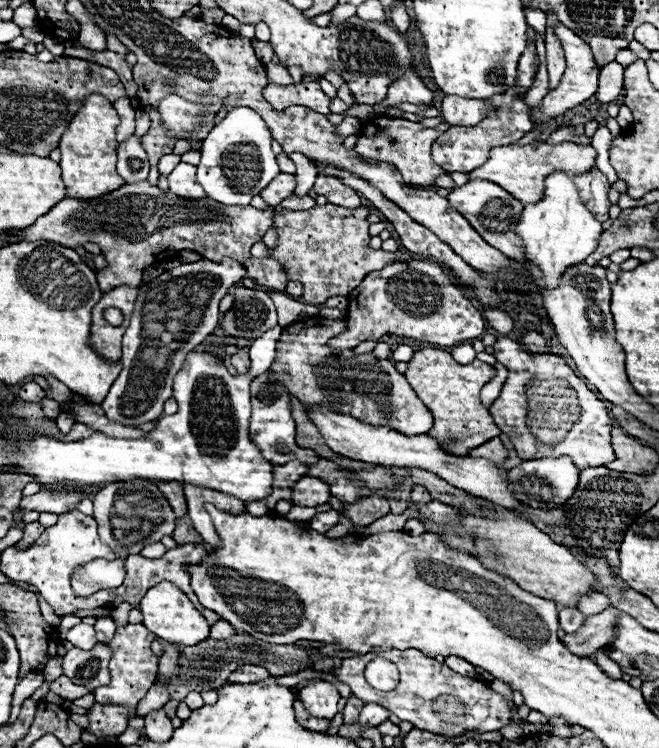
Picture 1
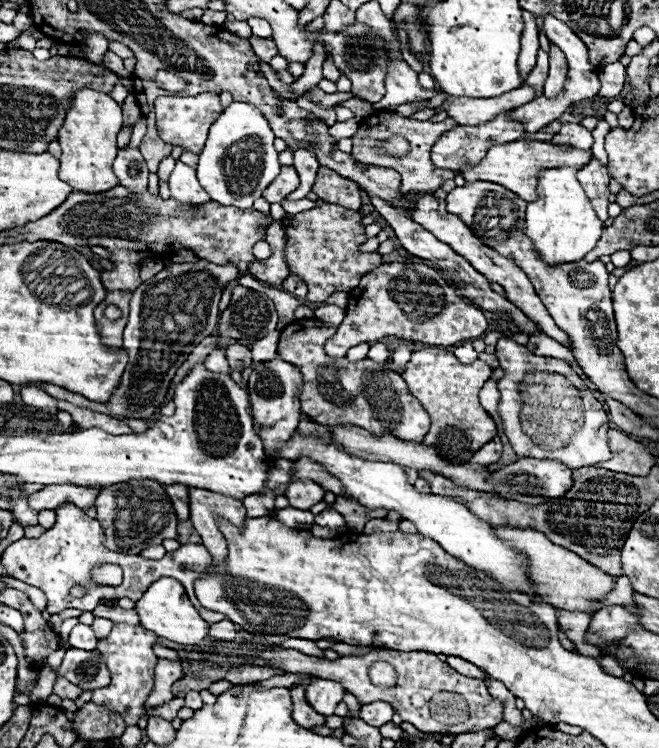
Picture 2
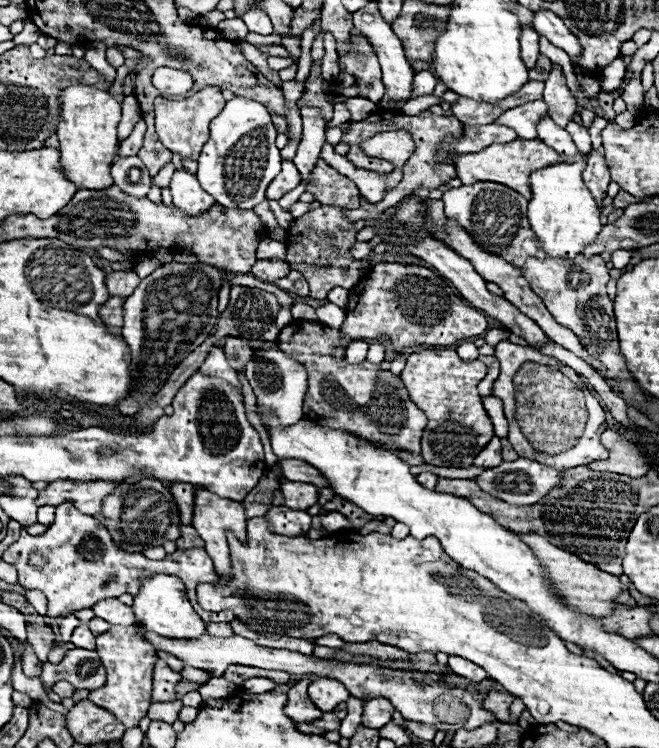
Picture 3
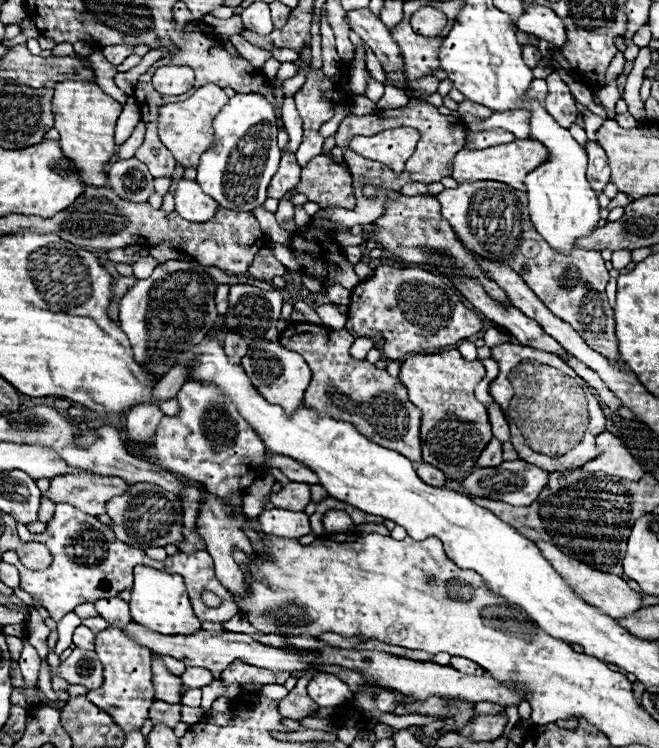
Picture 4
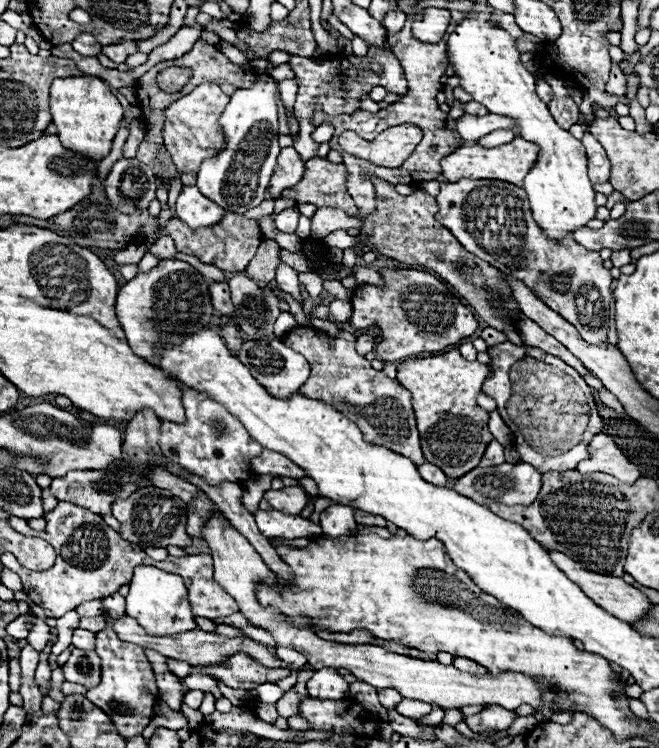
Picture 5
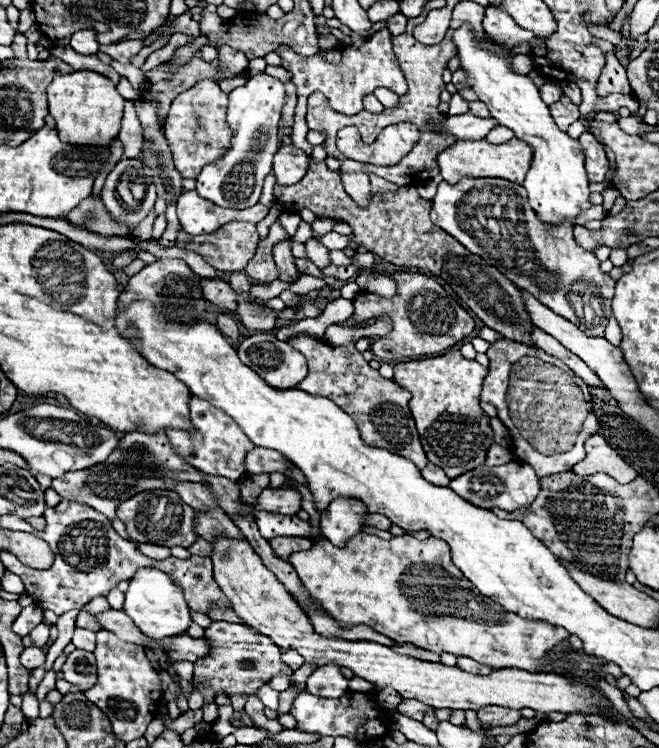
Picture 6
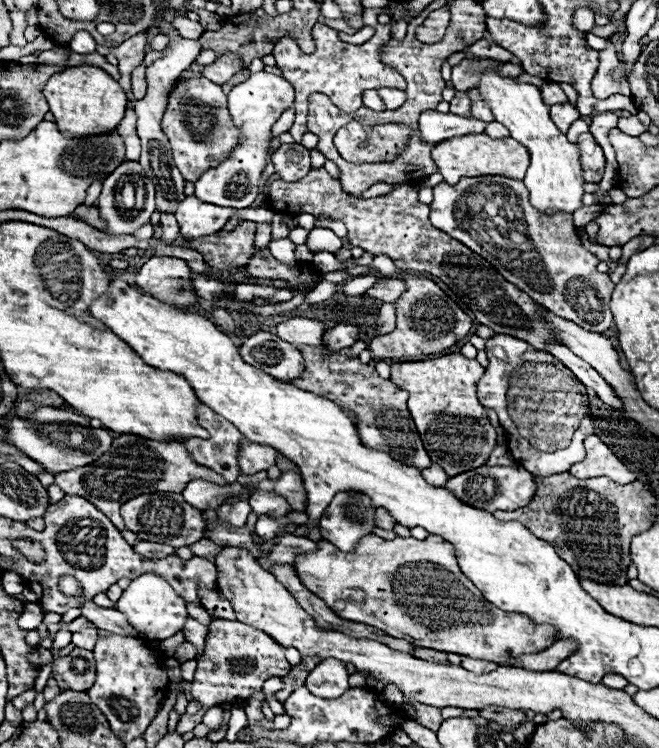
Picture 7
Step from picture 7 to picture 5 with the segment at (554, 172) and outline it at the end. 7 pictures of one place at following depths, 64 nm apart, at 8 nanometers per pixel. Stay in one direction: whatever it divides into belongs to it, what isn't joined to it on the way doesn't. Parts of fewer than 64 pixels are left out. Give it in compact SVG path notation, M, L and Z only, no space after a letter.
M488 2L474 4L474 16L462 20L448 38L448 60L462 80L460 86L472 94L472 100L484 104L492 114L514 120L518 134L524 140L540 146L538 160L524 178L524 190L528 192L532 214L538 226L546 232L546 236L558 240L568 232L586 226L598 208L594 204L594 190L586 174L586 152L580 140L558 128L548 112L548 106L538 98L534 74L520 66L520 52L516 50L514 38L490 24L492 6Z

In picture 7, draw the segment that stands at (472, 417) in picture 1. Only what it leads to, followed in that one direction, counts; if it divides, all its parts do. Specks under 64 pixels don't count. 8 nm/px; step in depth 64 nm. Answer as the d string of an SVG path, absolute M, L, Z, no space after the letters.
M448 354L420 362L394 362L390 382L408 392L408 410L422 436L434 464L440 464L448 476L480 468L496 446L496 430L488 422L486 410L476 398L476 382L484 368L462 354Z

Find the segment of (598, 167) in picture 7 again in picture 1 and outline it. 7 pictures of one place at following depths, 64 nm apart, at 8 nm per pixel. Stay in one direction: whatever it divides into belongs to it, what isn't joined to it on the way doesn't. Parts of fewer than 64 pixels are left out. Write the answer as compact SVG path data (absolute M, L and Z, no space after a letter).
M594 166L592 170L574 176L574 184L578 186L582 202L590 208L590 212L594 212L600 222L608 220L608 208L612 206L608 200L608 178Z

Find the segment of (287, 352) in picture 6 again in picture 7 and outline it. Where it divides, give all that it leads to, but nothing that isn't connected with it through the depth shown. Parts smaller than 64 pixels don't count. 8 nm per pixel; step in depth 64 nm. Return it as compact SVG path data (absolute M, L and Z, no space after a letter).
M256 332L240 346L242 358L254 368L270 372L276 380L294 380L302 374L304 358L290 342L280 340L270 332Z

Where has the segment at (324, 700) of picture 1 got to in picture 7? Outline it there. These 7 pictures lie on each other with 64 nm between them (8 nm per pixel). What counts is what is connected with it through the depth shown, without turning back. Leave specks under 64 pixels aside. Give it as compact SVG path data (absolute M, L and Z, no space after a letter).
M336 658L322 660L306 678L306 686L314 696L320 698L338 698L342 692L346 692L348 686L348 672L346 664L342 664Z

